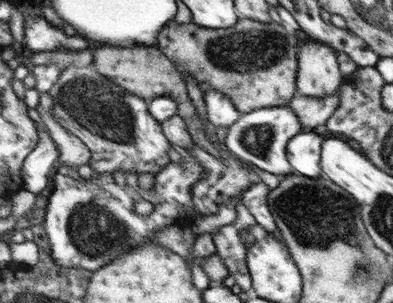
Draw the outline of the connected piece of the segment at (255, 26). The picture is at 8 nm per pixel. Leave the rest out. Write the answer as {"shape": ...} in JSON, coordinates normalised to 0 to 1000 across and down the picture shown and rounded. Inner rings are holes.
{"shape":[[[616,63],[606,66],[593,89],[585,92],[514,92],[509,86],[499,86],[499,79],[489,79],[489,73],[478,79],[448,79],[430,76],[427,83],[417,86],[410,112],[402,112],[402,125],[397,135],[397,158],[399,165],[417,178],[422,188],[430,191],[433,201],[448,215],[450,231],[458,244],[463,244],[463,257],[468,267],[468,241],[478,241],[489,248],[494,267],[499,267],[504,294],[514,304],[529,300],[534,294],[545,294],[550,300],[570,304],[583,323],[583,337],[595,350],[595,360],[608,373],[631,373],[641,370],[654,360],[672,360],[684,353],[718,353],[720,347],[728,350],[728,337],[738,330],[738,317],[748,310],[748,244],[756,244],[753,234],[753,145],[758,145],[758,132],[753,132],[753,119],[748,106],[738,96],[725,89],[720,79],[707,79],[697,73],[646,73],[646,66],[636,63]]]}

